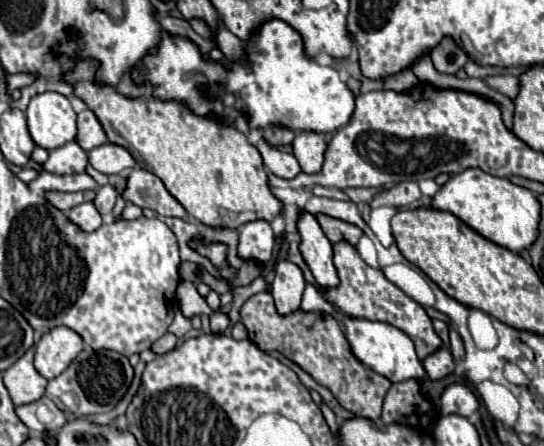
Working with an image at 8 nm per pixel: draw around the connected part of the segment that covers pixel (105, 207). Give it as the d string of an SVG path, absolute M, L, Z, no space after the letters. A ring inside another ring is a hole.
M102 185L98 191L96 191L96 199L94 199L94 205L98 205L98 211L102 215L110 213L114 203L116 203L116 189L112 185Z

